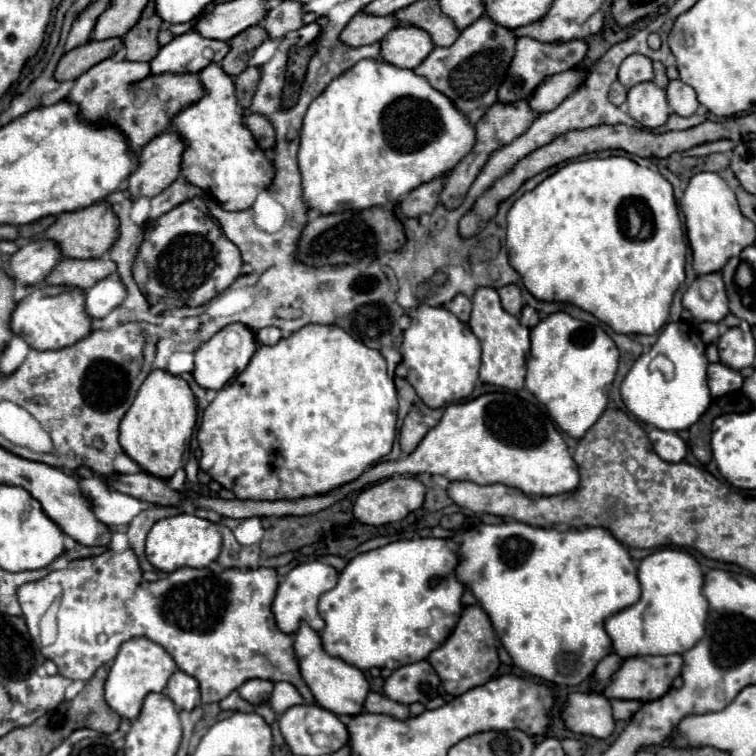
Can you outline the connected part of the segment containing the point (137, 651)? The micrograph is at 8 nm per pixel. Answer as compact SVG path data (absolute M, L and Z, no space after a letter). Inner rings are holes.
M133 638L125 642L115 656L115 662L109 670L107 682L105 682L105 700L111 706L113 712L117 712L121 718L135 720L139 716L141 704L147 694L151 692L163 692L169 676L177 670L173 664L173 658L161 648L159 644L147 640L147 638Z

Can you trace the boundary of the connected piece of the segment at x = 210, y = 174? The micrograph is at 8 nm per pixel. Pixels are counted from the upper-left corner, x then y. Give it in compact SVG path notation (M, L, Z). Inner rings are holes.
M213 62L203 68L201 82L207 88L207 94L197 104L179 112L171 122L171 130L187 142L181 176L213 194L225 210L249 210L257 194L271 186L275 166L265 150L257 146L249 128L243 126L243 110L237 104L233 76L229 76L221 64Z

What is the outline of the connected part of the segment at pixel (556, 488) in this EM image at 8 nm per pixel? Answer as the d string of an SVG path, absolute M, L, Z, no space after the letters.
M491 392L475 400L449 404L443 418L435 428L427 432L417 450L411 456L393 462L379 462L367 468L357 480L321 496L297 498L297 500L221 500L197 496L195 508L215 510L229 518L251 516L307 516L329 508L341 498L369 484L391 478L393 474L441 474L447 480L469 480L475 484L505 484L521 490L525 496L555 496L571 492L579 486L579 468L569 454L569 448L557 432L549 414L515 392Z

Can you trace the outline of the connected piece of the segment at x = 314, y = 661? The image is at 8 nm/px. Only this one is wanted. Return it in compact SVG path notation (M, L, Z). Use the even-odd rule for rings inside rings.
M301 622L299 630L293 634L295 642L293 642L293 650L301 668L301 676L305 680L305 684L311 688L315 700L319 706L323 706L325 710L333 712L333 714L347 714L347 716L355 716L363 712L363 702L369 694L369 684L363 676L363 672L359 668L353 668L351 664L345 664L343 660L337 660L333 656L329 656L323 648L321 648L321 640L319 634L309 628L309 624Z

